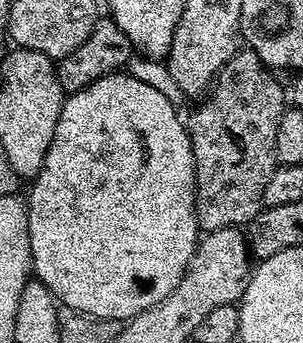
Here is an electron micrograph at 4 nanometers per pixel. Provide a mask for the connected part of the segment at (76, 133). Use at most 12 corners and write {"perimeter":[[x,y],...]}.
{"perimeter":[[154,83],[68,95],[27,194],[36,277],[128,320],[199,241]]}

